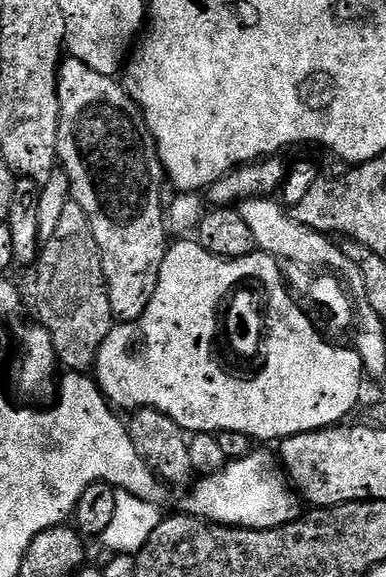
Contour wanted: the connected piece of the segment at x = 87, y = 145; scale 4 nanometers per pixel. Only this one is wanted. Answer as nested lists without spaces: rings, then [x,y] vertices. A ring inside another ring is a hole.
[[[66,56],[57,76],[59,95],[59,135],[57,159],[69,177],[72,200],[83,207],[93,225],[95,243],[99,243],[103,275],[109,289],[109,302],[118,322],[138,321],[147,311],[159,283],[167,240],[167,178],[161,166],[155,139],[145,122],[140,107],[131,99],[124,84],[116,76],[108,77],[93,71],[79,58]]]

